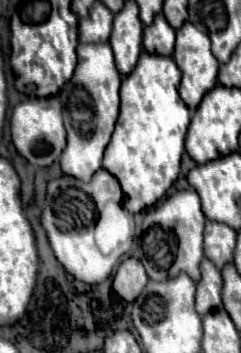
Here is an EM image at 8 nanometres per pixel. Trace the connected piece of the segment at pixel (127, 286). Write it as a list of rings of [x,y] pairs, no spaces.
[[[129,257],[119,265],[115,279],[113,279],[113,289],[117,291],[117,295],[121,295],[125,301],[131,303],[143,291],[147,281],[149,277],[141,261],[137,261],[135,257]]]

